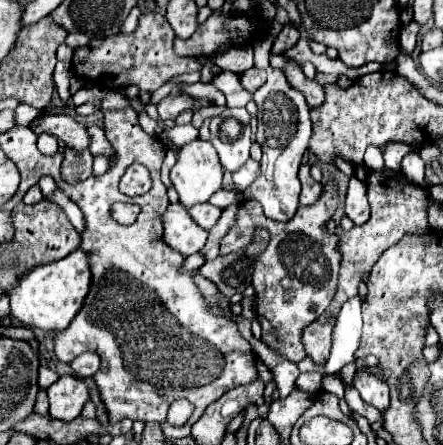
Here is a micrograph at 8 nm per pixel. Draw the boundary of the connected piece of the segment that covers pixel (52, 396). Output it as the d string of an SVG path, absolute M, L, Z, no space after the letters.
M62 376L48 390L50 416L70 422L80 416L84 404L90 400L90 388L78 376Z

